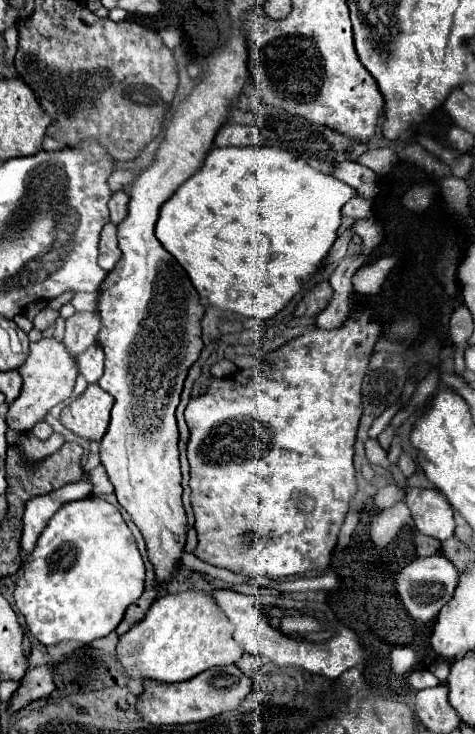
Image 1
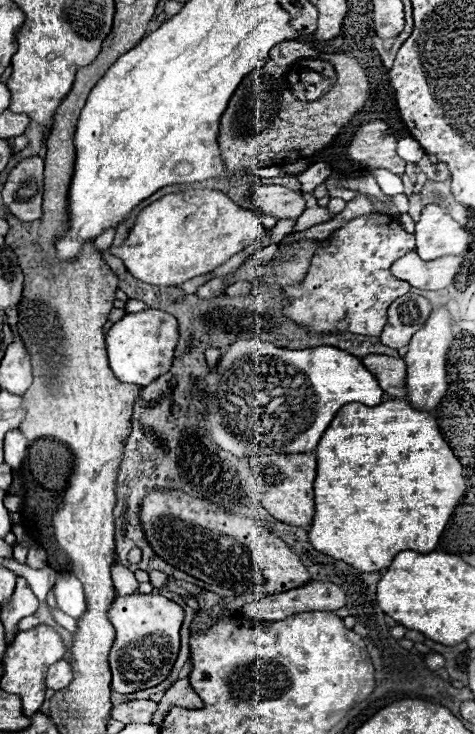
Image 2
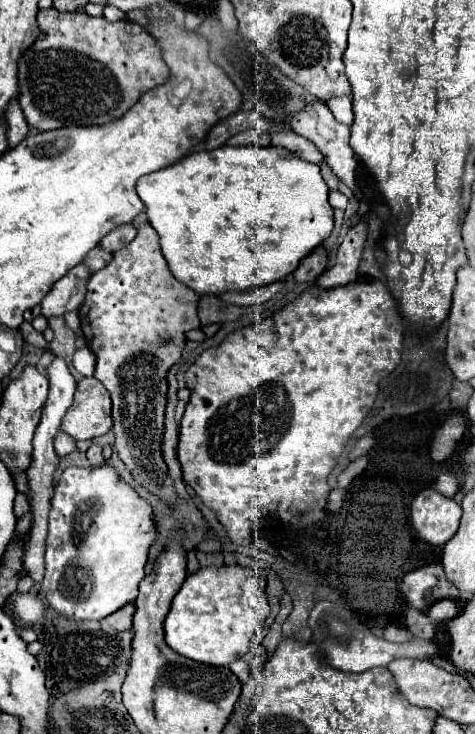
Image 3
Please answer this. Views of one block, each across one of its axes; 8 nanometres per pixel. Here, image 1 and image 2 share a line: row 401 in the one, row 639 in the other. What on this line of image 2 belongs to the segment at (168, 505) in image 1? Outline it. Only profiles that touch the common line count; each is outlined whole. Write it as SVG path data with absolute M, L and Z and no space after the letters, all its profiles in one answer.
M136 592L130 596L118 596L108 608L108 620L116 628L116 640L108 658L112 690L132 694L164 682L180 650L180 626L184 620L182 606L160 594Z

